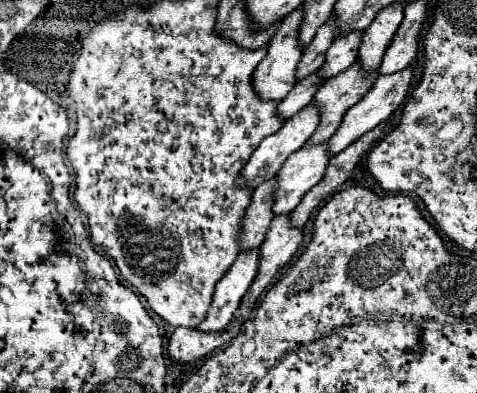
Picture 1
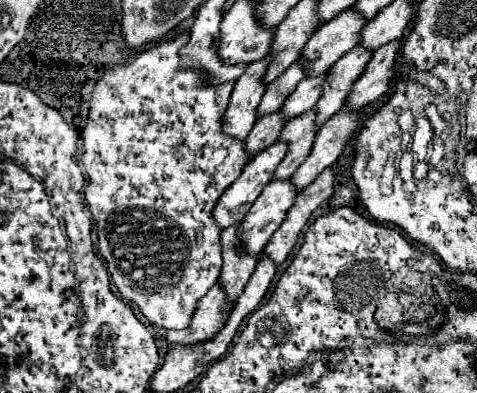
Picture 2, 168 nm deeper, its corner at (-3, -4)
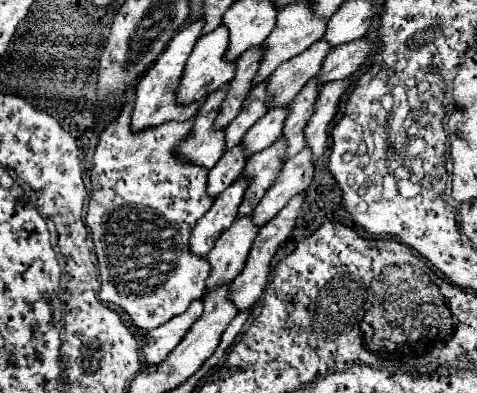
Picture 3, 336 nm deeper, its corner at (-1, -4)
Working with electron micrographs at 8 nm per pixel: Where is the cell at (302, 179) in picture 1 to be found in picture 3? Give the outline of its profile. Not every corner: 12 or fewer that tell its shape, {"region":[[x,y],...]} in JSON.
{"region":[[235,220],[205,256],[205,294],[235,280],[259,228]]}

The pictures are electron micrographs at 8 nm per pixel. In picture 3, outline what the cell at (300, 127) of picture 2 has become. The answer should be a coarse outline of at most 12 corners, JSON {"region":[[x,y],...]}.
{"region":[[285,140],[253,154],[241,176],[245,190],[237,218],[249,216],[283,166]]}

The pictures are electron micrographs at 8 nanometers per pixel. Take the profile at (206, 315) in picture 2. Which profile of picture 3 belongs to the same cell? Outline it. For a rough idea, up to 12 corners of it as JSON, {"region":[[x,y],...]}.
{"region":[[195,300],[181,316],[149,330],[145,366],[161,364],[203,312]]}

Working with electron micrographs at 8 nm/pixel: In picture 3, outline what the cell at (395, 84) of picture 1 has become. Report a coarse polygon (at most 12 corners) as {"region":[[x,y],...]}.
{"region":[[305,148],[285,162],[273,188],[253,210],[265,226],[313,180]]}

